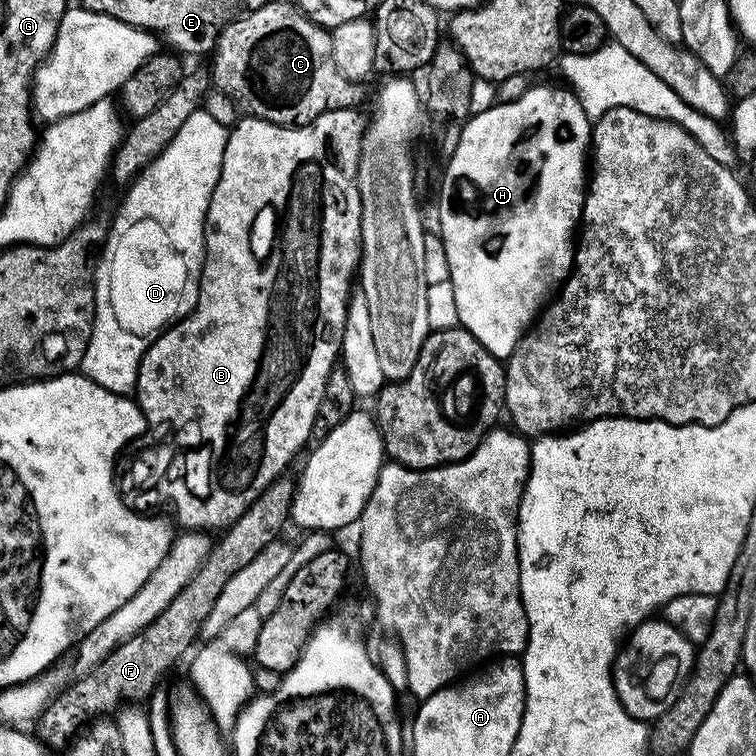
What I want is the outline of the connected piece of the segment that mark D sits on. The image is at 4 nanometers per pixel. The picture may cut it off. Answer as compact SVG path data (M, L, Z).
M197 110L190 114L186 122L182 123L182 128L178 130L178 134L174 134L172 141L156 155L155 160L151 161L135 180L131 181L130 187L127 189L129 192L125 194L124 201L121 202L120 209L116 212L116 217L110 220L108 241L104 244L104 251L100 253L100 259L96 266L96 317L94 318L94 330L92 331L90 342L86 346L86 354L79 366L79 371L83 375L94 381L98 386L102 386L107 392L117 392L119 396L128 396L136 387L138 366L153 340L173 322L187 316L198 302L200 271L204 269L204 225L208 219L208 203L212 197L214 186L220 177L220 167L222 167L222 158L224 157L227 141L228 128L216 122L205 110Z

